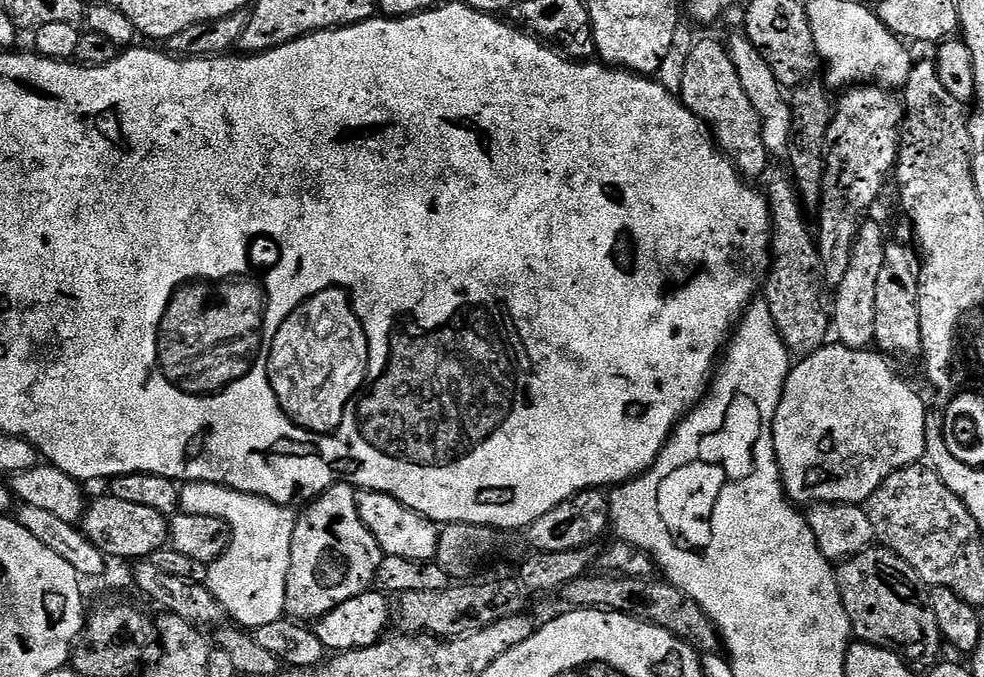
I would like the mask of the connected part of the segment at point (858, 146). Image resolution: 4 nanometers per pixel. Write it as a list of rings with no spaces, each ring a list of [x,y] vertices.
[[[874,83],[849,87],[844,94],[840,101],[835,101],[832,125],[828,128],[824,190],[818,209],[818,245],[824,276],[832,286],[844,279],[860,228],[869,219],[868,211],[893,175],[905,113],[901,97],[895,91]]]

